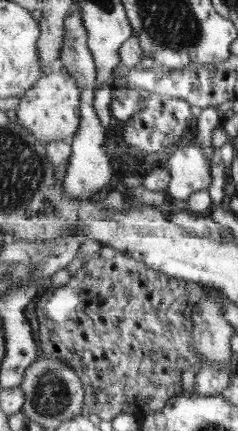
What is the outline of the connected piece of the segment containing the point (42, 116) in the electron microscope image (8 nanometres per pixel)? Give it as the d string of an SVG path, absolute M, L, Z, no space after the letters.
M61 66L59 71L41 77L35 87L20 98L16 109L17 121L29 131L33 131L33 135L41 143L49 144L49 141L71 142L80 129L82 95L83 90L80 83L69 75L69 71L65 67Z

